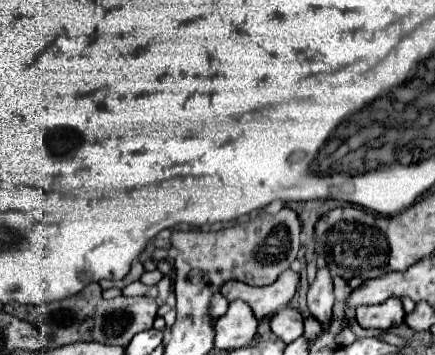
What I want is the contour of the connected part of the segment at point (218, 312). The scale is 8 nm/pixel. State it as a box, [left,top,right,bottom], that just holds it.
[210,293,228,321]

